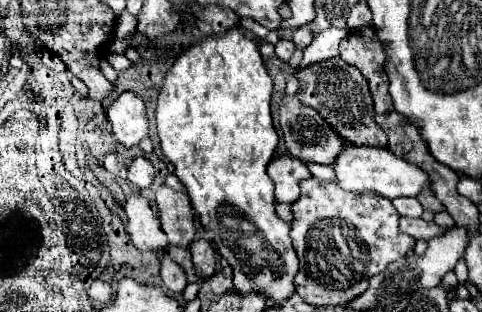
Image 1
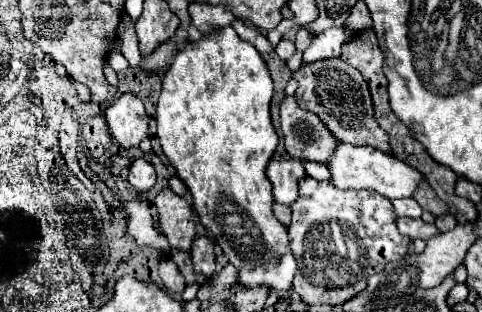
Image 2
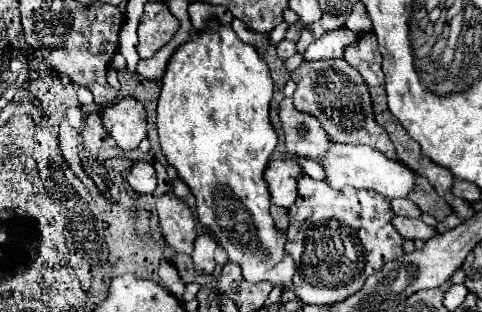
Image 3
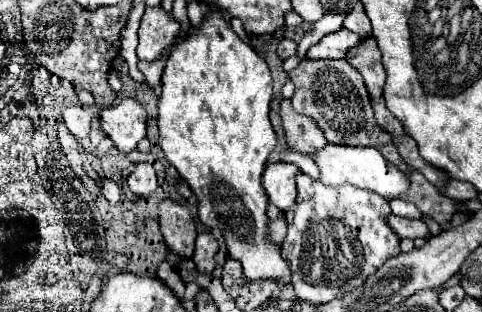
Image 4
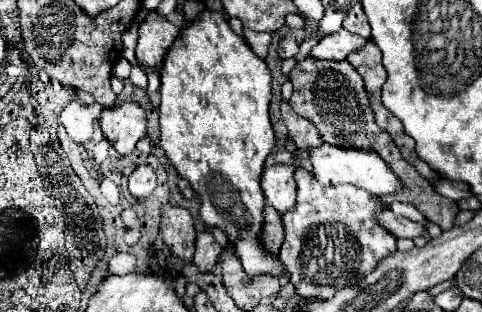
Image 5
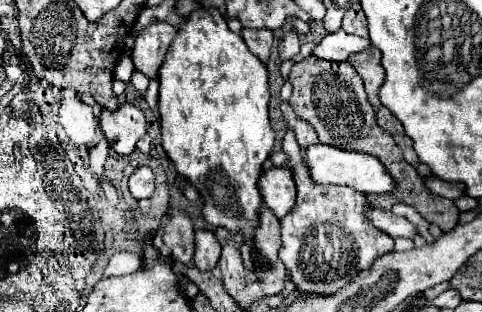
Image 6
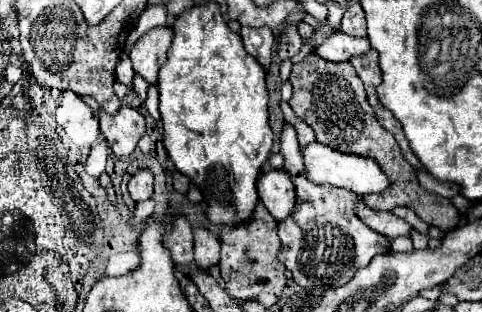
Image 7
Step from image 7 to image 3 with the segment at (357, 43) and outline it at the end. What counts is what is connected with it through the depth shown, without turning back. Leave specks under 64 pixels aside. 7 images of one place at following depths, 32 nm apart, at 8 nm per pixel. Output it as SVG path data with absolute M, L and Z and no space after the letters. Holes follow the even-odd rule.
M348 28L326 32L318 42L310 44L304 58L306 60L322 60L322 58L342 58L344 50L350 44L356 44L358 36L354 32L348 32Z

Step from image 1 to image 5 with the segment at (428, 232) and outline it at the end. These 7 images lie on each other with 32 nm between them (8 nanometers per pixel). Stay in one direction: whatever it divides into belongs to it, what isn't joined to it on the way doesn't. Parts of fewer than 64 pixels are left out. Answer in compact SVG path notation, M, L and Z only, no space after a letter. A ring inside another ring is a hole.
M384 210L376 216L378 224L382 228L386 228L392 236L396 238L416 238L416 236L422 236L422 226L416 224L416 222L410 222L408 218L400 218L400 216L394 216L392 210Z

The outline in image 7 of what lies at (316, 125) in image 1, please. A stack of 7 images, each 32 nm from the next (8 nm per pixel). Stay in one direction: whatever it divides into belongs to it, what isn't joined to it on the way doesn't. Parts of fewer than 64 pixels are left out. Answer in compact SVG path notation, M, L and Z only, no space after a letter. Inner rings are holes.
M282 102L282 114L284 114L284 120L288 120L288 124L292 124L298 132L298 142L304 146L304 144L312 144L316 140L314 132L308 128L308 124L304 124L304 120L300 120L294 110L290 108L288 102Z

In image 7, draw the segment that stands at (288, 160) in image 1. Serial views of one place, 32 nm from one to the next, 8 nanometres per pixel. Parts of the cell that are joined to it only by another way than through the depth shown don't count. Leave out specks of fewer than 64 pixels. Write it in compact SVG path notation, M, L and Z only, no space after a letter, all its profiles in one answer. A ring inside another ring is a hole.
M270 170L262 174L256 182L258 198L264 208L274 216L274 220L282 222L294 208L294 184L284 170Z

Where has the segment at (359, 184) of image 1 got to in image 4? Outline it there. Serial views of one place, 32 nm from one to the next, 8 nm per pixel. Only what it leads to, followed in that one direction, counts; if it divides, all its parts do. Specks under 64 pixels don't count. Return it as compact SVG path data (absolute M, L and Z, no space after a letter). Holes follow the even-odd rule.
M326 144L322 150L318 150L314 156L314 162L320 170L320 182L328 186L342 186L342 184L352 184L356 188L364 188L370 192L376 192L384 198L398 198L402 192L408 190L408 178L398 170L392 168L384 160L380 152L374 148L360 148L360 146L338 146L338 144Z

